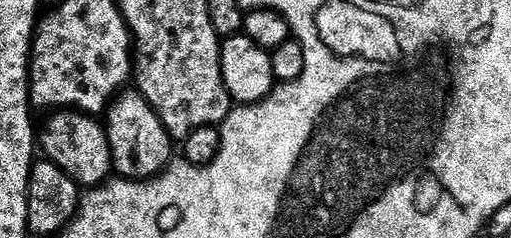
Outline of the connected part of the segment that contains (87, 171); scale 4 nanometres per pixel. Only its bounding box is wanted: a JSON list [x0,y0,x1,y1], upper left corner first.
[39,108,113,188]

